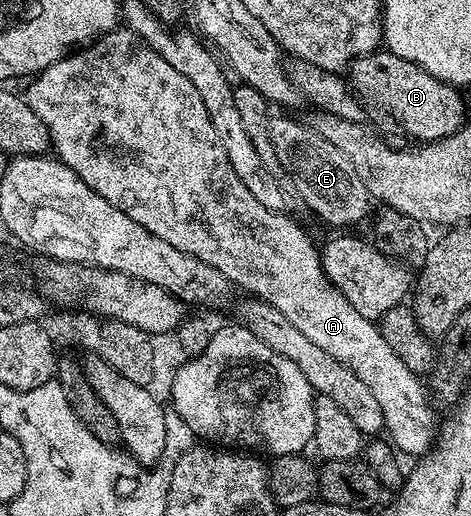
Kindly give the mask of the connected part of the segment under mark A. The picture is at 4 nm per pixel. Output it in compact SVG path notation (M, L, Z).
M114 30L102 36L92 46L82 47L80 50L64 56L62 60L55 62L49 68L36 73L32 77L31 83L33 85L26 91L24 90L23 97L34 114L42 119L44 126L49 131L49 142L56 159L61 160L71 170L75 170L75 174L91 190L95 190L95 194L99 194L111 206L115 206L123 214L127 214L127 218L131 218L131 222L139 222L139 226L143 226L151 234L155 234L155 238L163 238L163 242L171 242L171 246L175 246L175 250L183 250L183 254L191 254L195 258L199 258L199 262L207 262L207 266L215 266L215 270L219 270L219 274L227 277L230 284L236 286L240 291L242 288L243 291L249 292L245 294L250 297L275 306L275 310L279 310L279 314L283 314L283 318L287 318L287 322L291 322L291 326L299 329L309 341L315 342L315 346L327 350L327 354L331 354L331 358L335 358L335 362L343 362L343 366L347 366L347 370L351 370L351 374L355 374L355 378L360 378L367 385L367 390L371 390L375 402L379 402L379 410L383 410L384 431L389 432L388 439L398 453L406 452L407 455L413 456L412 458L420 458L433 447L439 435L439 420L433 417L433 408L429 405L430 393L427 391L422 377L407 370L406 364L399 359L399 354L395 354L395 350L391 350L391 346L387 346L387 338L383 338L380 327L374 321L363 318L363 314L359 314L359 310L355 310L355 306L351 306L351 302L347 302L347 298L343 298L343 294L338 288L334 288L329 283L329 279L321 269L318 245L313 245L312 238L291 217L285 216L286 214L281 212L267 210L267 206L261 205L253 197L251 190L247 190L247 186L243 186L243 182L239 182L239 174L235 174L235 170L231 170L231 162L227 162L227 150L223 150L223 145L219 142L219 134L215 134L215 126L211 123L211 114L207 114L207 106L203 106L203 98L199 98L199 90L195 90L195 86L191 86L191 82L187 82L187 78L183 78L183 74L179 74L179 70L175 70L175 66L171 66L171 62L167 62L167 58L160 56L156 50L149 47L138 36L134 36L132 32Z

